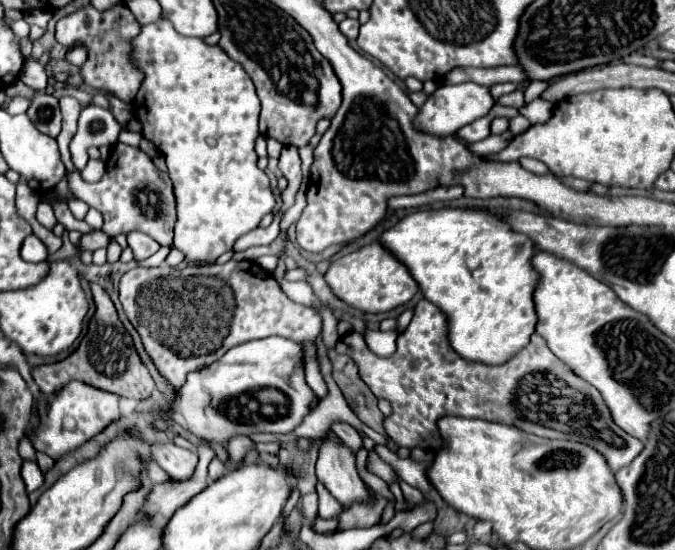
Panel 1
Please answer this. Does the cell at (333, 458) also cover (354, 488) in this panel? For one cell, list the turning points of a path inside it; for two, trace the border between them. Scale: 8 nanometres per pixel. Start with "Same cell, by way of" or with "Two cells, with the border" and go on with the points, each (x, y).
Same cell, by way of (341, 474)

